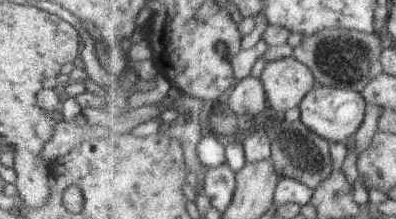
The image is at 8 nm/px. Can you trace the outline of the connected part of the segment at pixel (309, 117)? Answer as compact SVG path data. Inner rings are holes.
M316 85L303 100L300 108L300 120L323 139L334 142L344 142L358 132L364 122L364 116L370 108L363 93L348 88L332 88Z

